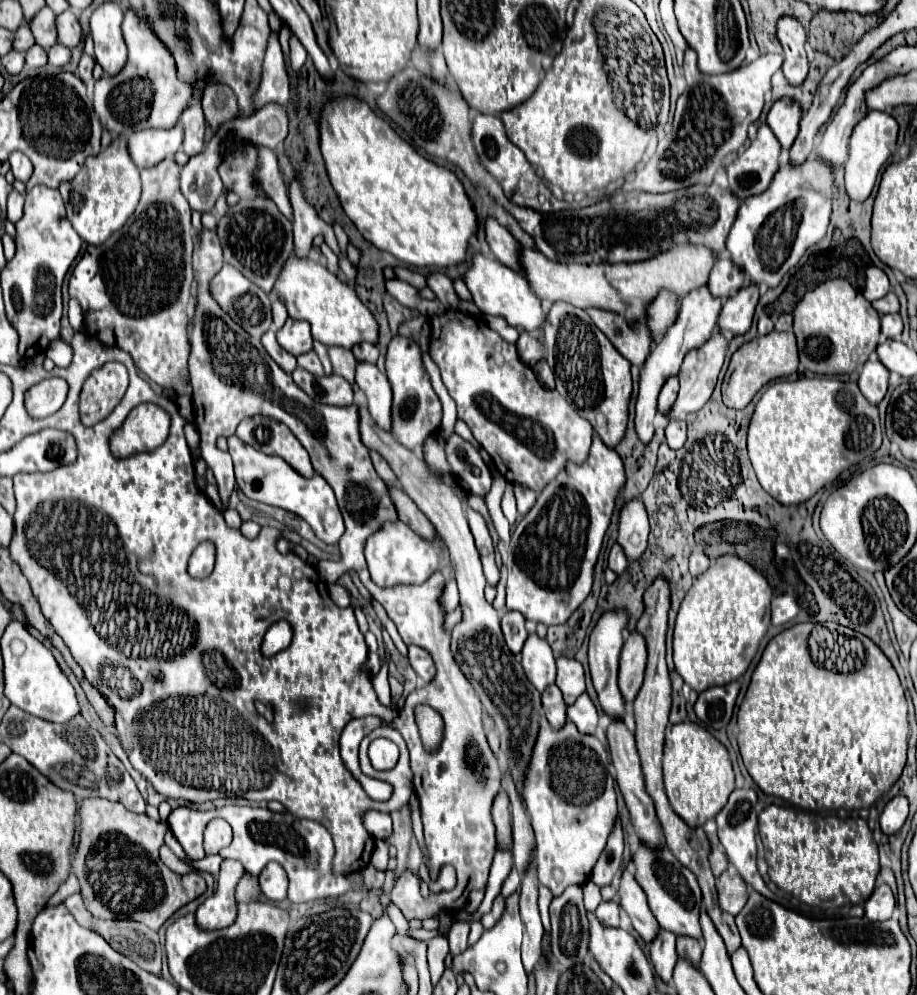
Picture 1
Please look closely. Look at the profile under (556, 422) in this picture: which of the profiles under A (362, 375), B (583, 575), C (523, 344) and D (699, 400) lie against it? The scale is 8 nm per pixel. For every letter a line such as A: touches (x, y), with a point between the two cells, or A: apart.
A: apart
B: touches (565, 464)
C: touches (520, 357)
D: apart

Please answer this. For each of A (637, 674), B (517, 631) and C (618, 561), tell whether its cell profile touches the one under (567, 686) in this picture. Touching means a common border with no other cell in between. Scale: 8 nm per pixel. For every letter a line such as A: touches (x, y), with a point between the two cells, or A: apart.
A: apart
B: apart
C: apart

